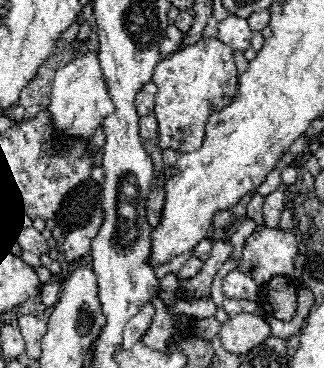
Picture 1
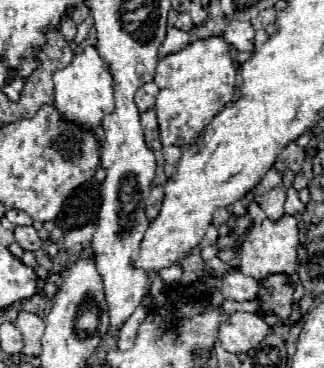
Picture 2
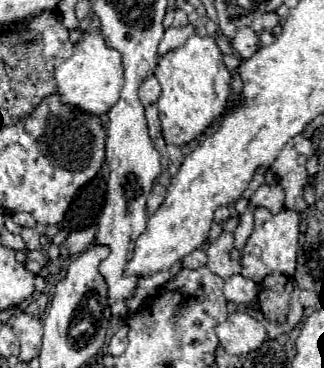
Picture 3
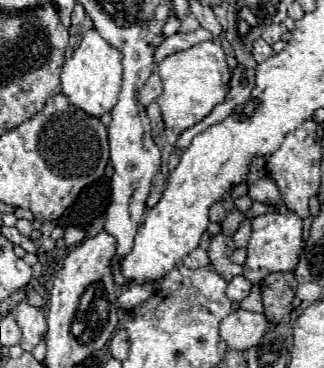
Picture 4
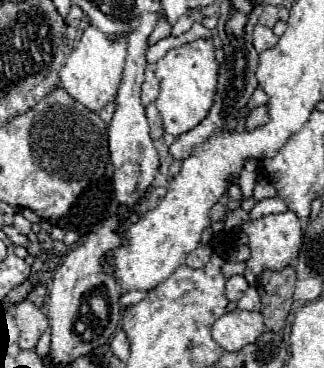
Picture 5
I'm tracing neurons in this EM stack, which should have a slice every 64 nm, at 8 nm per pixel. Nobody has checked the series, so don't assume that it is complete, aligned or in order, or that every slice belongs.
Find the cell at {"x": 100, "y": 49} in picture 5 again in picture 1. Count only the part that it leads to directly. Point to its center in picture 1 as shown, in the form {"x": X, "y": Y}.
{"x": 81, "y": 100}

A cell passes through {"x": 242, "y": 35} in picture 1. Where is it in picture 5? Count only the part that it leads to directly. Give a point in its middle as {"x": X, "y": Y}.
{"x": 264, "y": 39}

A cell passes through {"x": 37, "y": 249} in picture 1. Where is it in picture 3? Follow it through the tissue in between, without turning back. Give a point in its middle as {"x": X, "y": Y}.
{"x": 32, "y": 240}

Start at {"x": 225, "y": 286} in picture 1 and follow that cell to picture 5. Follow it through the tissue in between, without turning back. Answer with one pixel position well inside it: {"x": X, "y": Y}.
{"x": 236, "y": 286}

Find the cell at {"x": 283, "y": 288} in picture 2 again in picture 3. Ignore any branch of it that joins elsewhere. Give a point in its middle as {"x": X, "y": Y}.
{"x": 275, "y": 295}

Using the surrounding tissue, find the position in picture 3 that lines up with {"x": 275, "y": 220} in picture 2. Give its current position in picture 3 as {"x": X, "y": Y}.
{"x": 275, "y": 218}

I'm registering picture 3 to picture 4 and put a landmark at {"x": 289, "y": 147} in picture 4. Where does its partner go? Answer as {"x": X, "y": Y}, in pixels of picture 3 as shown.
{"x": 292, "y": 151}

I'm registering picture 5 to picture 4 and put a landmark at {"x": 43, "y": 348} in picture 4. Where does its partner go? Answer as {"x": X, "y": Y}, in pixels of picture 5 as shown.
{"x": 42, "y": 349}

